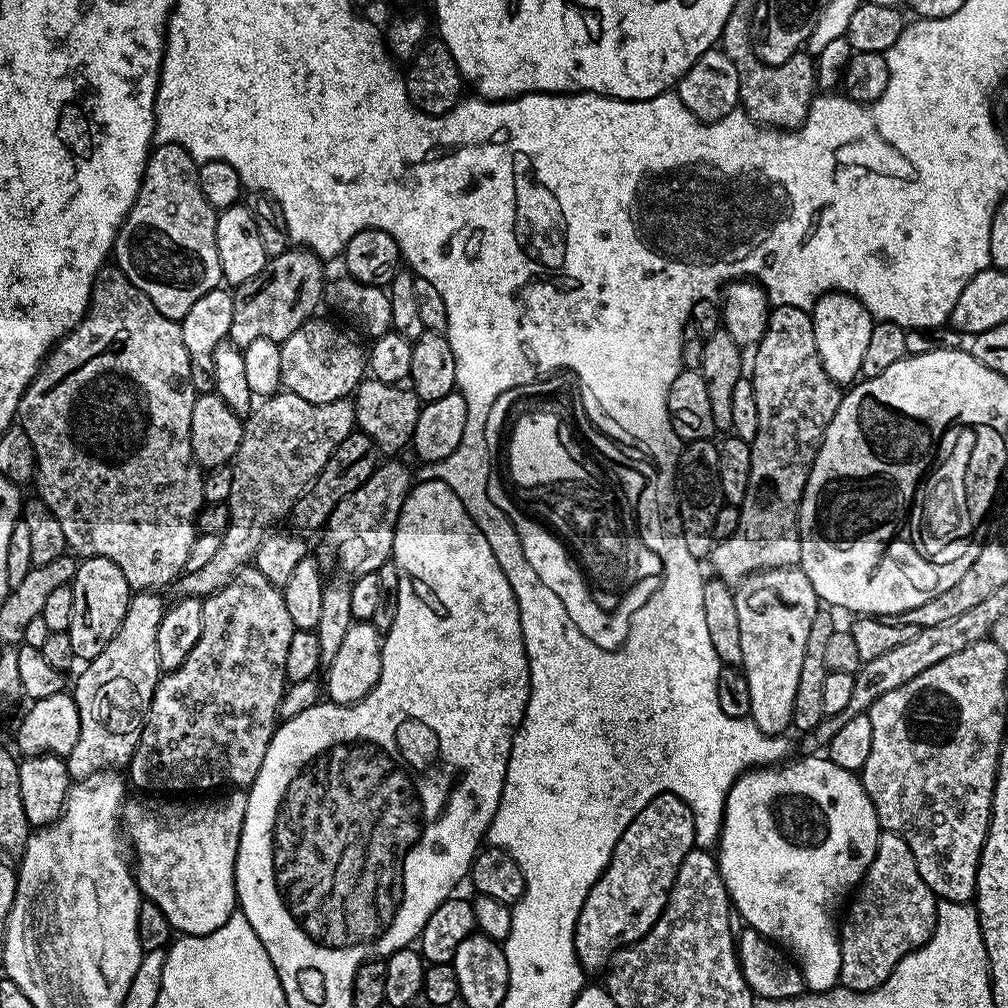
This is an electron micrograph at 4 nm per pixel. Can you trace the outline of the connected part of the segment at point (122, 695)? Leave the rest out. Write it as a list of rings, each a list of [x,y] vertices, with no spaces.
[[[140,590],[133,595],[128,604],[128,613],[114,638],[110,638],[110,646],[98,654],[98,658],[87,661],[76,680],[74,695],[78,706],[80,729],[78,743],[66,758],[68,775],[73,781],[79,782],[92,776],[95,772],[116,770],[116,767],[132,763],[132,755],[140,741],[144,729],[144,720],[148,717],[150,702],[154,698],[156,683],[160,681],[161,671],[158,662],[158,626],[166,611],[166,604],[159,600],[157,593],[152,590]]]

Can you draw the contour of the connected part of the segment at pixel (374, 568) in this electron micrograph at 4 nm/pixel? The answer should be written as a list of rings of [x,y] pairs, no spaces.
[[[384,462],[354,494],[347,496],[333,512],[328,513],[326,533],[328,544],[336,555],[336,564],[344,572],[365,576],[368,572],[378,572],[392,555],[394,530],[400,517],[402,506],[414,487],[414,479],[404,464]]]

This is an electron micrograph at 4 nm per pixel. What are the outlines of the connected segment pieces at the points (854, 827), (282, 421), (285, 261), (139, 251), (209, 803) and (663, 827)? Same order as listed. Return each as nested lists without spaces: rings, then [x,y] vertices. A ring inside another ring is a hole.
[[[808,754],[805,760],[796,760],[793,764],[787,764],[785,763],[783,766],[761,766],[755,770],[749,770],[734,782],[734,786],[728,792],[728,797],[724,803],[724,827],[720,829],[718,863],[720,865],[720,876],[724,879],[724,885],[728,891],[728,899],[733,909],[738,913],[739,919],[741,916],[747,927],[762,933],[777,945],[786,946],[792,959],[800,966],[800,972],[804,976],[805,989],[809,993],[819,994],[829,992],[831,988],[840,984],[842,954],[840,953],[838,916],[835,916],[836,908],[841,907],[840,909],[843,909],[845,907],[850,893],[863,880],[866,870],[874,862],[874,854],[878,850],[882,829],[880,820],[876,817],[872,799],[868,797],[864,789],[864,781],[857,773],[842,770],[842,766],[834,766],[832,760],[820,754]]]
[[[287,390],[261,399],[244,420],[242,442],[230,467],[234,483],[230,486],[227,506],[230,522],[221,536],[218,550],[202,570],[185,571],[175,581],[176,596],[207,598],[222,590],[241,568],[256,559],[258,546],[280,519],[291,513],[294,502],[316,475],[326,466],[330,454],[356,428],[356,406],[351,399],[336,400],[332,404],[314,405]]]
[[[299,246],[271,257],[262,274],[250,278],[250,282],[242,282],[232,292],[234,318],[227,339],[244,349],[258,338],[277,342],[290,338],[300,326],[313,319],[312,311],[324,300],[324,268],[325,261]]]
[[[156,144],[148,153],[148,165],[144,167],[144,177],[140,179],[140,189],[136,195],[136,201],[128,212],[128,217],[122,222],[114,245],[115,267],[122,269],[126,274],[126,278],[130,278],[130,282],[134,282],[134,286],[138,286],[138,290],[142,290],[142,294],[146,294],[146,298],[150,298],[150,302],[154,302],[154,306],[158,306],[158,310],[162,314],[166,314],[166,318],[177,322],[184,319],[185,314],[190,310],[190,306],[194,306],[194,302],[198,302],[198,298],[202,298],[202,294],[210,294],[210,290],[221,287],[222,284],[220,263],[218,262],[218,246],[216,245],[216,218],[218,212],[215,208],[204,210],[204,204],[198,200],[200,195],[202,195],[202,198],[206,198],[206,194],[202,194],[202,190],[200,189],[198,174],[196,173],[197,167],[198,161],[182,146],[178,146],[177,144]],[[186,184],[190,186],[190,198],[196,200],[196,202],[192,202],[190,206],[202,206],[202,208],[184,210],[184,190],[186,190]],[[158,230],[160,230],[160,232],[166,232],[174,242],[158,242]]]
[[[228,790],[223,794],[216,794],[213,800],[188,800],[192,798],[140,798],[144,800],[129,799],[125,803],[122,813],[122,828],[132,839],[132,848],[136,851],[136,860],[134,856],[134,875],[136,884],[140,887],[140,895],[143,899],[154,902],[162,914],[170,922],[170,926],[177,933],[186,936],[205,936],[214,930],[218,930],[229,918],[233,912],[237,911],[236,903],[236,859],[238,858],[238,846],[242,838],[242,822],[246,822],[246,802],[248,793],[244,790]]]
[[[659,792],[641,812],[626,826],[622,838],[612,851],[606,870],[594,882],[590,894],[586,894],[586,902],[578,914],[576,923],[576,957],[580,959],[580,967],[603,969],[619,948],[627,948],[635,940],[640,940],[658,922],[662,910],[668,901],[672,883],[676,880],[678,866],[682,866],[682,858],[692,851],[696,843],[696,827],[692,811],[674,794]]]

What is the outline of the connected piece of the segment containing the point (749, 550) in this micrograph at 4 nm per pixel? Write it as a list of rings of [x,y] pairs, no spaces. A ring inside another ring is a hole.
[[[777,304],[769,311],[768,325],[764,331],[764,337],[760,339],[760,343],[755,345],[752,356],[752,373],[750,379],[754,386],[754,398],[758,401],[758,434],[754,434],[752,439],[752,453],[750,454],[750,486],[746,490],[746,498],[738,505],[740,509],[740,521],[738,522],[738,530],[734,530],[734,534],[730,538],[719,541],[712,549],[710,557],[710,565],[714,571],[715,579],[724,580],[727,584],[737,585],[747,576],[752,576],[756,572],[765,572],[771,568],[790,568],[799,565],[800,562],[800,503],[804,497],[806,490],[806,482],[810,470],[816,461],[816,455],[820,449],[820,444],[824,440],[826,430],[830,426],[830,422],[834,418],[834,414],[840,405],[842,395],[841,385],[836,384],[830,378],[830,374],[826,374],[826,370],[822,370],[822,362],[818,358],[818,350],[814,342],[814,330],[812,329],[811,315],[805,309],[795,308],[794,306],[786,306],[785,304]]]

